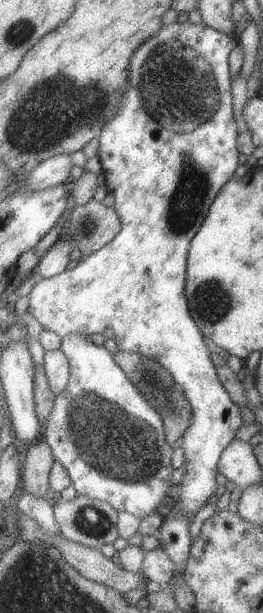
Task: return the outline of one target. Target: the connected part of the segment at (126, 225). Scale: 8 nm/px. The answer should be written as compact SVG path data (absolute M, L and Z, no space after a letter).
M177 22L164 26L160 32L146 39L144 43L132 53L132 58L129 60L128 65L129 87L128 91L126 91L126 95L124 95L124 103L122 103L121 107L118 109L116 116L108 119L99 138L99 156L103 168L101 179L108 186L108 191L112 192L116 198L114 209L122 223L120 234L116 235L113 241L110 241L110 243L102 247L99 251L80 258L74 269L65 270L59 275L50 278L42 278L39 276L37 283L27 296L30 301L28 317L36 318L44 330L51 330L62 339L71 334L90 336L91 334L97 333L103 334L106 329L114 329L114 339L120 350L124 352L136 352L142 356L157 360L165 369L170 371L173 379L182 387L184 396L188 399L193 412L191 425L188 427L187 433L183 436L184 439L182 439L182 447L186 459L182 467L186 469L186 472L183 481L178 484L179 497L174 500L174 508L167 517L164 517L162 525L160 525L156 532L159 541L162 542L162 546L160 547L162 547L166 555L168 555L176 565L176 574L179 573L180 570L184 571L185 564L191 555L191 548L193 545L189 531L191 522L184 515L186 515L186 513L197 513L209 501L214 499L214 491L218 486L216 482L216 476L219 473L218 463L220 462L222 453L232 444L237 430L243 423L241 407L232 402L228 391L226 391L223 384L220 382L216 367L211 359L211 353L208 347L206 347L206 343L204 343L204 337L198 325L196 325L194 319L192 319L190 307L185 295L187 254L189 253L191 240L202 228L216 197L219 195L222 187L227 185L230 179L234 178L234 173L239 165L239 148L237 147L239 132L237 131L237 122L234 118L233 94L231 93L229 69L229 56L236 45L237 42L234 37L228 36L223 32L215 31L213 28L207 27L203 22L198 25L190 22Z

